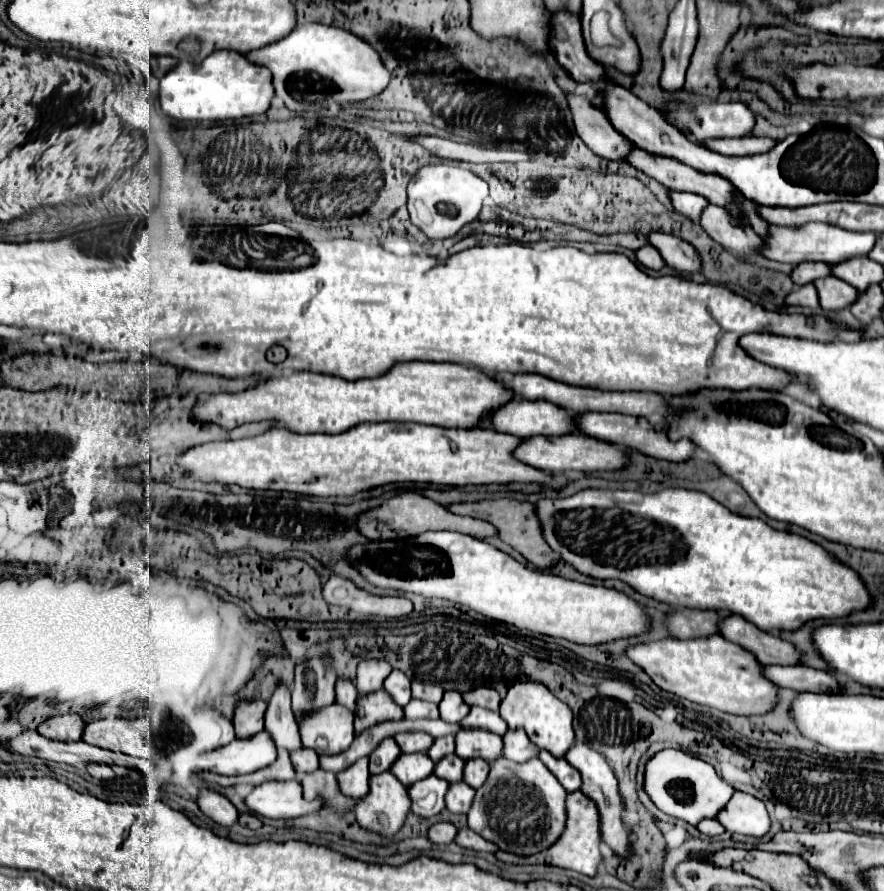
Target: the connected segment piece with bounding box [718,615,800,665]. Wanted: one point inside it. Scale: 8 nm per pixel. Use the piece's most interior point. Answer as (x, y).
(769, 650)

